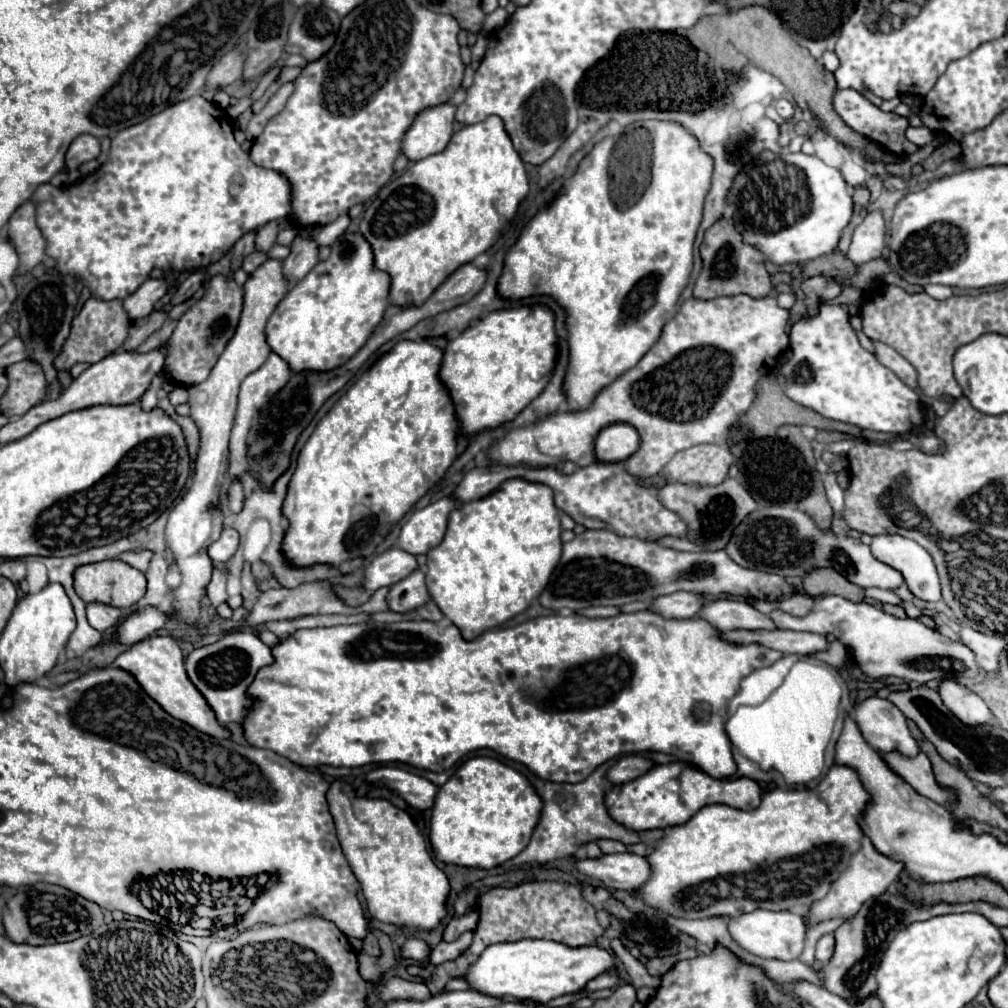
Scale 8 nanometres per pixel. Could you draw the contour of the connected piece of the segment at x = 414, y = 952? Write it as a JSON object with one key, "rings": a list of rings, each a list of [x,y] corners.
{"rings":[[[408,938],[400,948],[400,958],[404,958],[404,960],[422,960],[422,958],[428,956],[428,952],[430,952],[430,948],[428,948],[426,942],[422,942],[418,938]]]}

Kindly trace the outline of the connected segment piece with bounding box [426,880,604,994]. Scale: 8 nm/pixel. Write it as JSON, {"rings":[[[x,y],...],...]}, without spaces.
{"rings":[[[526,882],[514,888],[492,888],[480,896],[480,922],[474,930],[472,946],[460,954],[456,960],[442,962],[434,968],[432,976],[426,980],[432,994],[440,994],[444,984],[454,976],[462,976],[478,954],[496,942],[518,942],[524,938],[542,938],[562,942],[566,946],[578,948],[594,944],[596,938],[604,934],[604,928],[596,920],[596,910],[582,898],[582,892],[576,884],[566,882]]]}

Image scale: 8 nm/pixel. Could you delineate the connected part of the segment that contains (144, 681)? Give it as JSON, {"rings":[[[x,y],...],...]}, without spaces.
{"rings":[[[152,636],[146,638],[138,644],[134,644],[128,652],[120,654],[114,662],[114,666],[128,670],[130,674],[134,674],[134,678],[140,682],[140,686],[146,690],[146,694],[156,700],[168,714],[172,714],[174,718],[190,724],[192,728],[214,736],[214,738],[230,738],[230,730],[226,726],[222,726],[212,708],[208,706],[208,702],[204,702],[204,696],[196,690],[196,686],[192,686],[186,670],[184,670],[184,656],[182,650],[178,646],[178,642],[170,636]]]}

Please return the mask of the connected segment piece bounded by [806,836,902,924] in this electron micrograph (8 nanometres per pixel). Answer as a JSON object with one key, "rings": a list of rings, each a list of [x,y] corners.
{"rings":[[[866,836],[860,840],[860,844],[862,844],[860,850],[856,854],[852,854],[850,864],[846,866],[844,874],[840,874],[840,878],[836,882],[832,882],[828,894],[820,902],[814,902],[812,906],[808,906],[806,914],[808,914],[810,924],[820,924],[820,922],[832,920],[832,918],[844,918],[844,920],[848,920],[848,918],[856,916],[856,912],[860,910],[860,906],[868,898],[874,898],[876,894],[884,894],[884,890],[888,890],[888,886],[902,872],[902,864],[886,858],[884,854],[880,854]]]}

